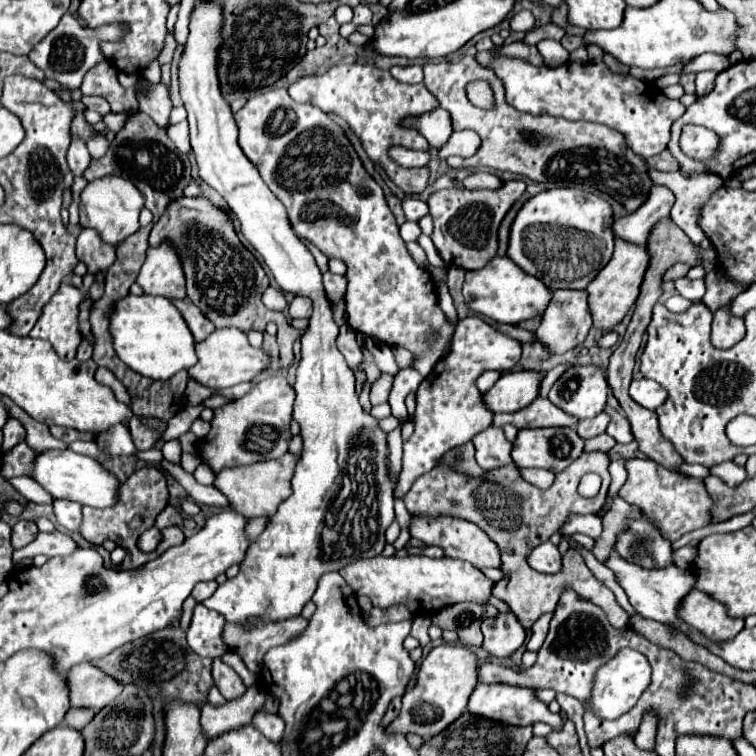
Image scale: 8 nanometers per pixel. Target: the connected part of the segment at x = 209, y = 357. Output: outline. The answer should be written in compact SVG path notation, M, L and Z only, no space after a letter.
M218 328L214 330L204 342L196 344L198 364L188 370L192 378L196 378L200 384L210 388L228 388L236 386L240 382L254 382L258 380L266 368L270 366L270 354L264 348L254 348L248 344L248 338L238 328Z

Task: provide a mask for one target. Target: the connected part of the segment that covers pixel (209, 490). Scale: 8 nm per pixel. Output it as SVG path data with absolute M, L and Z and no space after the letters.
M162 460L160 468L164 472L168 472L178 484L182 484L182 488L194 498L196 504L208 504L208 506L214 506L214 508L228 508L228 500L226 500L224 494L220 494L214 486L198 484L192 474L188 474L180 468L180 464L172 464L172 462Z

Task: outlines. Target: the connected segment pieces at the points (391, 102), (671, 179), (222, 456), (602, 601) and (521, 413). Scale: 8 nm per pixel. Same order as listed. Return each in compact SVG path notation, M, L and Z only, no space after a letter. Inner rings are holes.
M340 64L320 76L304 76L296 80L288 88L288 92L296 102L308 102L324 112L332 112L344 118L362 140L368 156L376 164L380 164L404 192L422 192L428 186L428 168L402 168L388 156L388 150L392 146L404 146L410 150L430 148L430 144L418 130L404 128L400 124L408 116L422 116L440 108L438 100L434 98L434 94L430 94L424 82L404 84L392 78L388 70L360 64Z
M648 168L648 176L652 184L668 186L674 192L676 202L670 218L692 238L694 244L700 244L704 234L702 228L698 226L698 206L704 204L710 198L708 194L716 192L724 182L714 174L686 176L684 172L660 172L654 168Z
M268 376L258 382L246 396L232 400L214 410L212 430L200 442L200 456L214 472L238 462L260 462L280 458L288 452L290 416L294 404L294 388L282 376Z
M602 452L582 454L576 462L572 462L566 470L556 474L554 484L548 490L538 490L536 486L528 484L520 476L520 468L516 464L506 464L502 468L494 468L488 472L486 478L470 478L452 466L440 464L428 474L422 474L414 480L412 488L406 492L404 502L410 514L452 514L474 522L480 530L484 530L498 546L502 556L500 570L504 572L506 582L500 588L494 588L492 596L504 600L522 626L528 630L544 612L552 612L558 604L558 598L566 586L578 590L578 594L594 604L598 604L610 618L612 626L624 628L626 626L626 610L616 602L616 596L610 588L606 588L586 566L584 558L575 549L569 549L562 557L562 568L556 574L540 574L532 570L526 562L530 550L544 540L548 540L554 532L558 532L560 524L566 522L570 514L596 514L604 502L610 484L608 474L610 458ZM588 472L594 472L602 478L602 488L594 498L582 498L578 494L580 478Z
M538 396L530 406L512 412L512 414L496 414L494 426L514 424L516 428L548 428L548 426L576 426L578 418L570 418L564 410L558 410L550 400Z

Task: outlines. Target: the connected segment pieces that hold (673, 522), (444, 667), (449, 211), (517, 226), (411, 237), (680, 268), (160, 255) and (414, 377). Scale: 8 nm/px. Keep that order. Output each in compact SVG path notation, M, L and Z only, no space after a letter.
M632 458L628 460L628 480L618 492L628 504L646 510L648 518L660 528L662 536L668 540L678 540L684 534L710 524L710 496L700 478L686 478L652 460Z
M440 644L430 650L430 654L422 660L418 668L418 678L412 690L408 690L402 698L400 716L388 724L388 732L400 734L420 734L422 738L432 738L442 732L450 722L454 722L468 706L468 698L478 684L478 666L480 660L472 648L462 644Z
M510 180L504 182L500 190L438 190L430 194L428 198L428 210L434 220L434 232L432 232L432 242L440 254L440 258L452 266L458 264L458 268L464 270L480 270L490 262L490 258L496 256L498 250L498 228L506 216L506 212L512 208L512 204L524 194L526 182L524 180Z
M556 188L544 190L532 196L518 212L512 230L510 230L510 246L508 256L522 266L528 274L538 276L550 290L558 288L574 288L584 290L598 272L608 264L614 252L614 234L612 234L612 208L600 196L594 196L576 188Z
M406 220L402 226L400 226L400 236L406 240L406 242L416 242L416 238L422 234L418 222L410 222Z
M674 264L674 266L670 266L670 268L666 270L666 274L662 276L662 282L674 282L674 280L686 276L688 270L690 270L688 264Z
M170 244L160 248L150 248L146 262L136 280L144 294L148 296L166 296L166 298L186 298L184 274L178 256L170 250Z
M406 368L406 370L398 372L398 376L394 378L394 388L390 392L390 400L388 400L390 406L392 406L392 414L396 418L404 420L408 416L404 398L406 398L408 392L414 392L420 382L422 382L422 376L414 368Z

